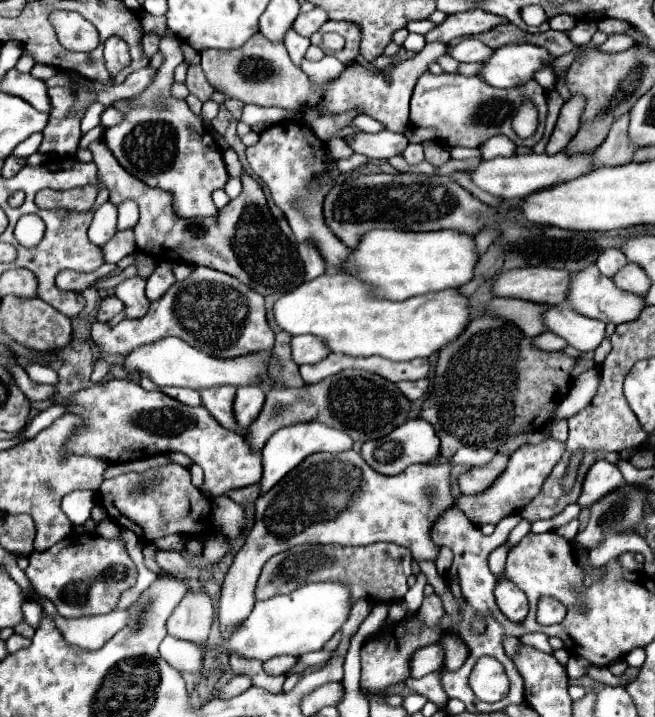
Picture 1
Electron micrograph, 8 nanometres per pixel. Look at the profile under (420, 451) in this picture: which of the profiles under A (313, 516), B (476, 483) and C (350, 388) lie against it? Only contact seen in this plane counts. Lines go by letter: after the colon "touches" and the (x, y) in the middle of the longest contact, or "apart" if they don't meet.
A: touches (390, 475)
B: apart
C: touches (387, 434)

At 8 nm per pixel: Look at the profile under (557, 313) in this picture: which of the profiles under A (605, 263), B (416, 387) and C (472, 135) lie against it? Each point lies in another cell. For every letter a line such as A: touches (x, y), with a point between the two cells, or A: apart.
A: apart
B: apart
C: apart

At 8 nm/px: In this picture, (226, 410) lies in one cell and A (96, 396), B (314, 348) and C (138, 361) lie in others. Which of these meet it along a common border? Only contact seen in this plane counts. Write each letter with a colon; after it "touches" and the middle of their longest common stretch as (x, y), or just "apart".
A: touches (220, 423)
B: apart
C: touches (219, 385)

